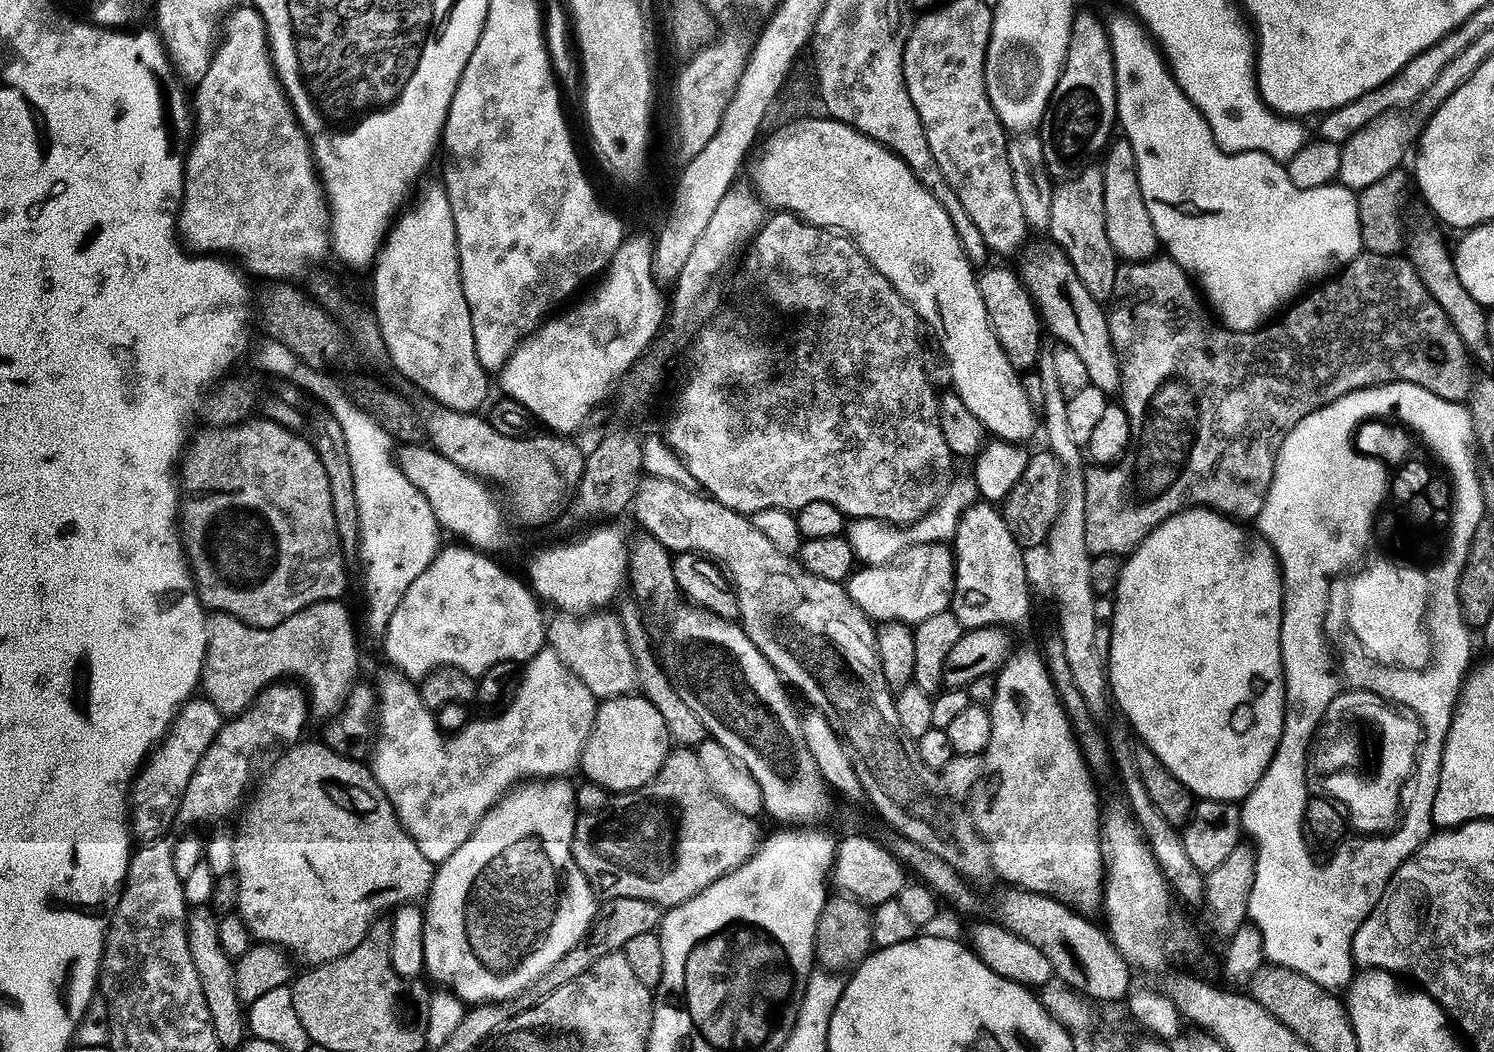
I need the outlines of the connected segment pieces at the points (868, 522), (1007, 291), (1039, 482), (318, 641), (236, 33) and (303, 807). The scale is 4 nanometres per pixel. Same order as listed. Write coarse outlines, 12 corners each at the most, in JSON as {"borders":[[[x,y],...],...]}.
{"borders":[[[949,483],[906,527],[853,519],[846,535],[864,566],[888,564],[906,547],[951,541],[971,483]],[[985,267],[980,293],[1017,370],[1037,367],[1042,317],[1023,280]],[[1033,451],[1002,502],[1021,548],[1047,541],[1060,508],[1062,466]],[[340,600],[272,628],[208,616],[202,696],[222,717],[295,678],[331,718],[357,683]],[[257,8],[190,104],[178,235],[291,281],[330,209]],[[285,747],[234,828],[235,911],[305,965],[427,897],[364,760]]]}

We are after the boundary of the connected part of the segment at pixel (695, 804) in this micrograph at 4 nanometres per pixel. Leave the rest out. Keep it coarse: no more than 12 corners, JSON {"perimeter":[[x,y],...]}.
{"perimeter":[[676,746],[577,815],[597,897],[677,908],[742,866],[761,821]]}

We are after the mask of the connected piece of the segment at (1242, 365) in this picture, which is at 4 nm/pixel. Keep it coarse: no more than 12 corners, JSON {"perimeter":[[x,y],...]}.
{"perimeter":[[1403,255],[1235,332],[1171,256],[1106,315],[1127,448],[1085,545],[1255,521],[1302,418],[1473,357]]}

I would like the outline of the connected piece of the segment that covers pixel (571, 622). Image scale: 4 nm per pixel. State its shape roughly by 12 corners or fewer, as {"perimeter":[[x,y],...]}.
{"perimeter":[[557,611],[547,647],[597,701],[637,687],[619,615]]}

